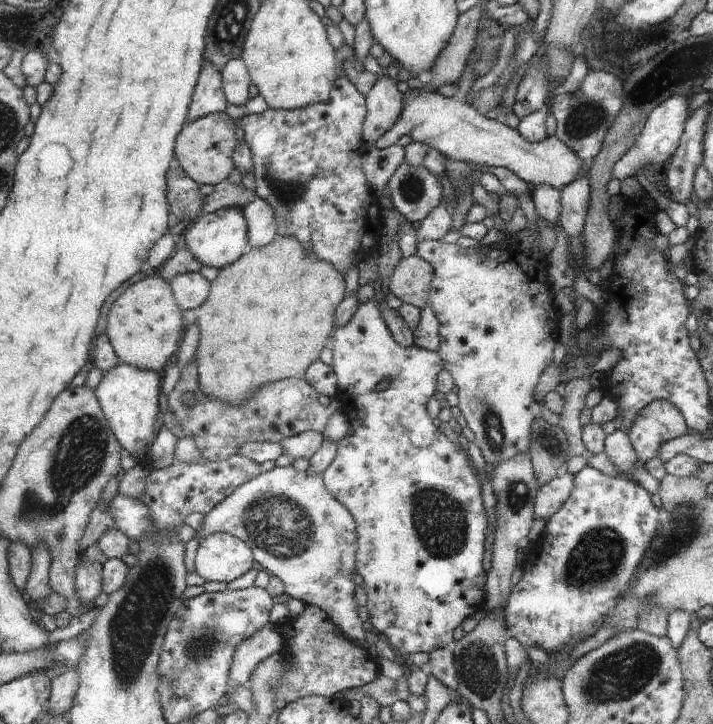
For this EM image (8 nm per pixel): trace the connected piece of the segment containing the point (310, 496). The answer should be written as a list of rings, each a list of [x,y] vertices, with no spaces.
[[[292,466],[276,467],[262,473],[242,486],[241,489],[218,505],[205,518],[202,539],[219,532],[227,532],[239,536],[249,543],[254,550],[259,568],[267,570],[286,582],[287,594],[304,601],[307,605],[324,608],[331,618],[342,628],[342,632],[351,640],[360,644],[366,642],[366,631],[369,622],[362,622],[358,614],[358,596],[354,582],[354,575],[358,574],[358,534],[356,532],[355,516],[347,506],[338,502],[334,494],[330,494],[326,486],[325,476],[316,472],[314,466],[305,471],[298,471]]]

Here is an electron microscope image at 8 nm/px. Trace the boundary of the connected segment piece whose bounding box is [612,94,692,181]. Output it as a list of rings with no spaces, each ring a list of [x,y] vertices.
[[[683,94],[672,96],[654,108],[634,146],[631,146],[630,150],[614,164],[614,168],[612,168],[613,179],[622,181],[630,176],[635,176],[636,172],[644,168],[646,164],[668,163],[678,148],[687,118],[691,113],[688,100]]]

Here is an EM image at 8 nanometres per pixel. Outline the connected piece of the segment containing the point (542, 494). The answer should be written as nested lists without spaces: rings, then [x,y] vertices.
[[[569,471],[558,476],[548,486],[541,486],[536,501],[536,518],[551,520],[570,500],[572,490],[574,490],[574,475]]]

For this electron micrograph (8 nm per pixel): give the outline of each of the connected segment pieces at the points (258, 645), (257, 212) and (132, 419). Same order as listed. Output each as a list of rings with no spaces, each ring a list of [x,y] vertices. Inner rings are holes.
[[[277,624],[262,628],[262,632],[252,635],[238,646],[238,654],[231,670],[230,689],[248,687],[252,682],[254,671],[258,665],[273,654],[284,651],[284,636],[276,630]]]
[[[258,198],[245,208],[253,248],[270,246],[279,236],[276,212],[264,199]]]
[[[122,363],[104,378],[97,387],[98,398],[102,408],[113,426],[118,440],[131,456],[141,461],[154,444],[158,433],[156,423],[160,410],[160,396],[162,396],[162,378],[157,372],[140,370],[129,364]]]

